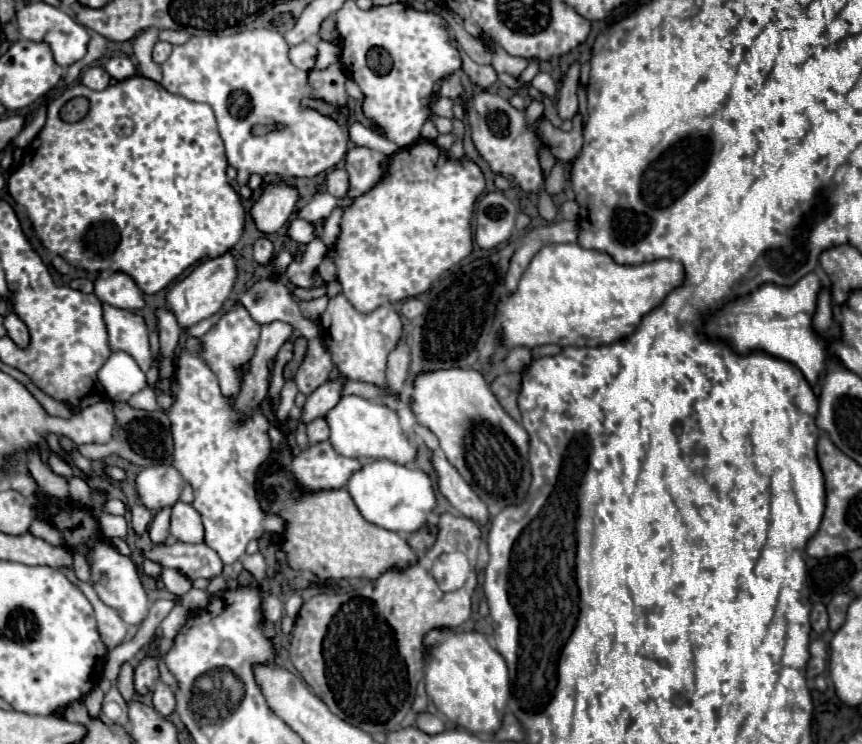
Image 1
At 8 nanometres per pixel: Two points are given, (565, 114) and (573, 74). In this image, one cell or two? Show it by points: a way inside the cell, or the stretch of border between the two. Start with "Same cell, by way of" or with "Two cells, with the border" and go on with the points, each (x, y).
Same cell, by way of (566, 94)

